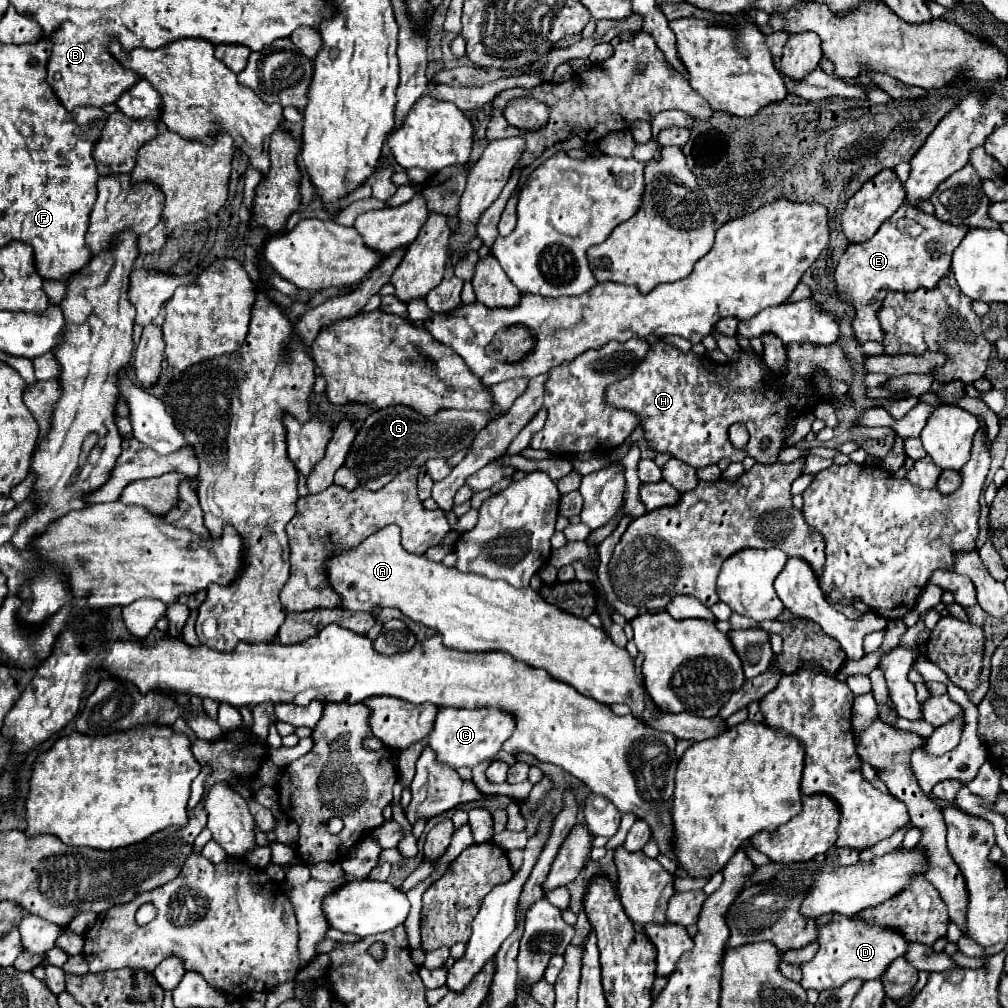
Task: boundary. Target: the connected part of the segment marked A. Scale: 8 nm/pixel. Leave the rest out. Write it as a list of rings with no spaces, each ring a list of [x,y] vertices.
[[[398,526],[378,530],[352,550],[334,552],[326,560],[326,574],[330,588],[338,594],[340,606],[346,610],[372,612],[376,606],[398,608],[410,620],[440,632],[444,636],[444,646],[448,648],[464,652],[506,652],[514,660],[532,668],[548,670],[552,678],[574,686],[582,696],[594,698],[602,704],[628,704],[634,716],[645,708],[643,675],[636,674],[634,660],[628,650],[616,646],[602,628],[594,628],[588,620],[564,614],[564,610],[544,602],[544,598],[532,588],[514,588],[502,580],[490,580],[480,574],[464,574],[456,568],[444,566],[442,562],[432,562],[426,556],[406,552],[400,544]]]

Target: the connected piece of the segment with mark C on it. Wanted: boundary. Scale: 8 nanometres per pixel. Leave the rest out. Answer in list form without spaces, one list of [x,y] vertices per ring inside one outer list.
[[[442,706],[434,720],[434,730],[430,732],[430,748],[436,752],[438,760],[446,766],[472,768],[478,762],[494,756],[502,748],[502,744],[512,736],[514,728],[516,728],[516,718],[512,712],[506,710],[498,710],[498,708],[466,710],[466,708]]]

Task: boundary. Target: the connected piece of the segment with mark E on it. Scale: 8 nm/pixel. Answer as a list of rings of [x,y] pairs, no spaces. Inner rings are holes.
[[[902,204],[894,212],[894,216],[888,218],[870,240],[866,240],[864,244],[848,246],[848,250],[840,258],[836,270],[836,282],[839,296],[844,298],[846,292],[846,300],[856,308],[854,332],[858,342],[868,342],[868,340],[882,342],[884,330],[878,320],[878,310],[890,290],[910,292],[922,286],[928,290],[936,288],[936,284],[950,272],[952,252],[960,244],[960,240],[968,234],[968,230],[970,230],[968,226],[954,226],[942,222],[932,214]],[[900,218],[910,218],[918,222],[924,228],[924,232],[920,236],[910,236],[908,232],[898,228]]]

